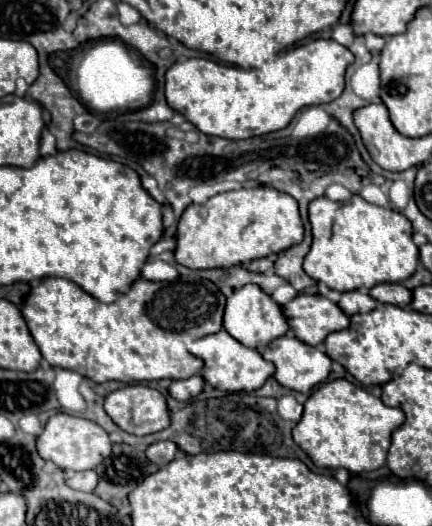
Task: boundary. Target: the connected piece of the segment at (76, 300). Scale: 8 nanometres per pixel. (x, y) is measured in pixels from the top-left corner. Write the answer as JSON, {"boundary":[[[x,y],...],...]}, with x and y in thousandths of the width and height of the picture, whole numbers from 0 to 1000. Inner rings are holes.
{"boundary":[[[106,527],[69,553],[51,599],[97,679],[120,698],[176,705],[222,728],[306,728],[435,721],[463,709],[472,690],[431,663],[431,652],[505,633],[519,584],[523,565],[481,530],[394,538],[319,530],[273,572],[241,580],[157,530]]]}

